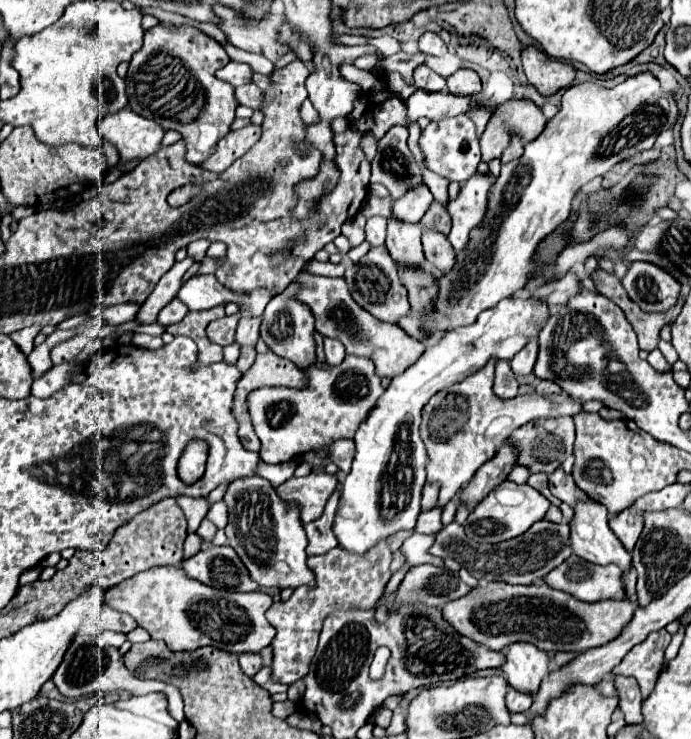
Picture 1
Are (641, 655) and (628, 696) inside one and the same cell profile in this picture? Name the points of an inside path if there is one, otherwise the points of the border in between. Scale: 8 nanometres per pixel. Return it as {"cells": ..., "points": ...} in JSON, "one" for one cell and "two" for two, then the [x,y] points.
{"cells":"two","points":[[615,676],[622,675],[635,677],[635,679],[637,679],[638,681],[639,687],[642,688],[643,701]]}

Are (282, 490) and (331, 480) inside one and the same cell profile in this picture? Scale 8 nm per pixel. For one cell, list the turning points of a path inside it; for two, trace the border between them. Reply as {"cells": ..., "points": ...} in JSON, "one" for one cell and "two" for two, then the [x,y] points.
{"cells":"one","points":[[291,484]]}

